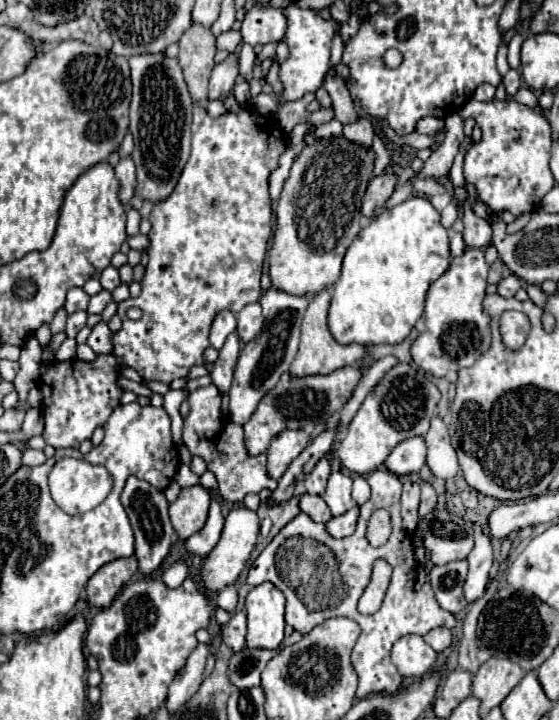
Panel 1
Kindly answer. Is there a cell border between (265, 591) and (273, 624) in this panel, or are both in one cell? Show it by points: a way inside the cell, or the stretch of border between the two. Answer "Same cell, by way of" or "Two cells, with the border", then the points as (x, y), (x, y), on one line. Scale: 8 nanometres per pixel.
Same cell, by way of (268, 608)

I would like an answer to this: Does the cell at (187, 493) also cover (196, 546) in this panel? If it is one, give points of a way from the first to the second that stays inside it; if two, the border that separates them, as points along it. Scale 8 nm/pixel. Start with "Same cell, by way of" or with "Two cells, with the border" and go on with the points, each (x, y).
Two cells, with the border (184, 540), (194, 535), (194, 533), (198, 533), (200, 529), (204, 528), (204, 525), (208, 520), (209, 506), (211, 505), (211, 500), (213, 498)

